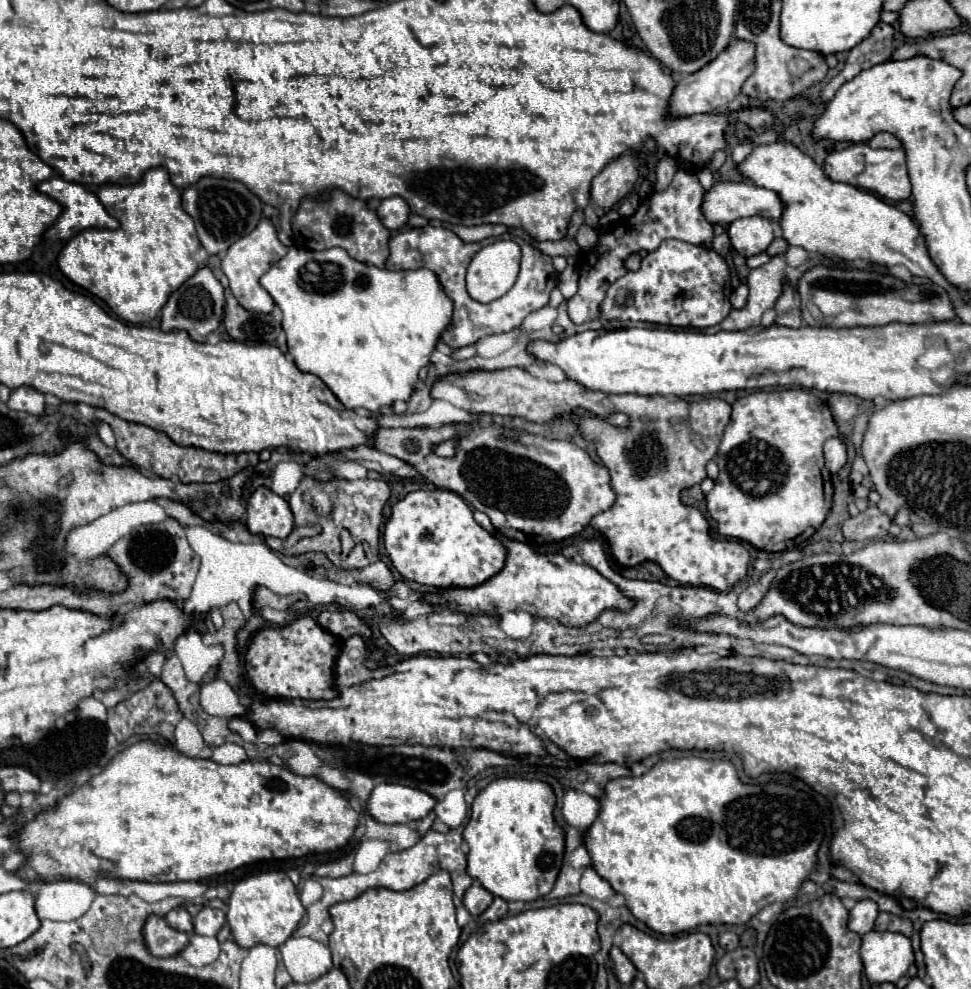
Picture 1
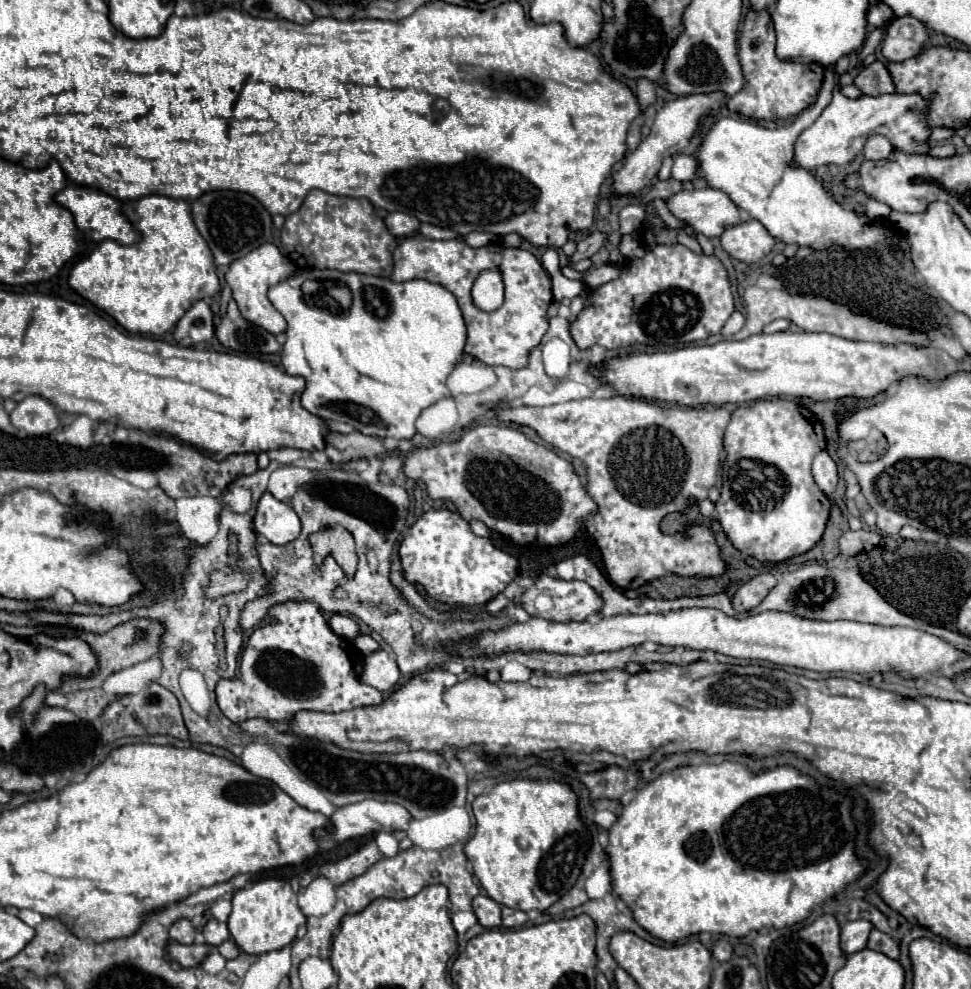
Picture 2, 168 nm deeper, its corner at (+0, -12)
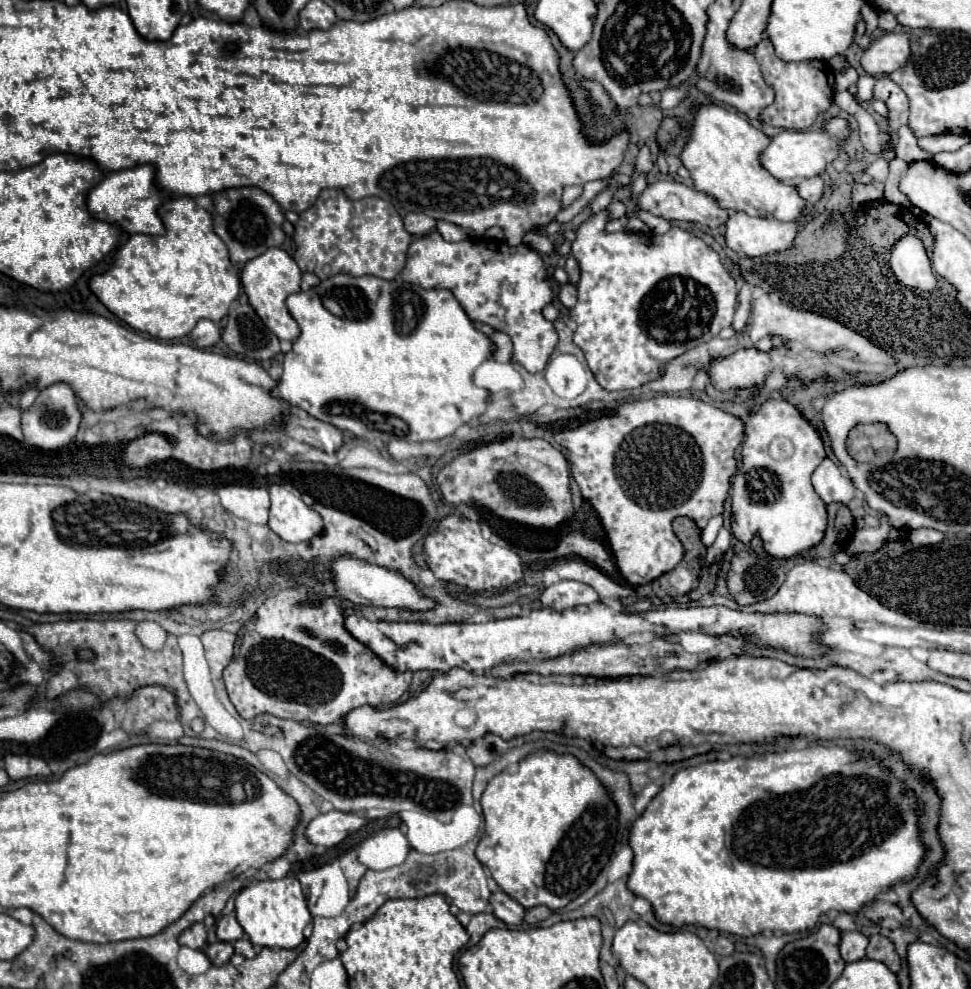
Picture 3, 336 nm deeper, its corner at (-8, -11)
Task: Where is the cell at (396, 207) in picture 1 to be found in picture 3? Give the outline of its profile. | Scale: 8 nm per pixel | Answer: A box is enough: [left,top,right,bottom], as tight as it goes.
[404,213,436,237]

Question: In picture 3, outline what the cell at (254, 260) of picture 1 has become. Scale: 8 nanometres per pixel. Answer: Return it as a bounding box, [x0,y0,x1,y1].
[240,247,302,341]

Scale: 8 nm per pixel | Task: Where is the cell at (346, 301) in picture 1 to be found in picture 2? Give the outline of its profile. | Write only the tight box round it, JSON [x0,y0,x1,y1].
[268,270,466,440]

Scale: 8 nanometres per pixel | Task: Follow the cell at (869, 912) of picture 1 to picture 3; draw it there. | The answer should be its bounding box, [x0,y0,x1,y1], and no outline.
[840,931,868,963]

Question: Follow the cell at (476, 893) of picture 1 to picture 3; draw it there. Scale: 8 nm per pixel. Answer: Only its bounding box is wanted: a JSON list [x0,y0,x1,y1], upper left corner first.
[490,891,526,925]

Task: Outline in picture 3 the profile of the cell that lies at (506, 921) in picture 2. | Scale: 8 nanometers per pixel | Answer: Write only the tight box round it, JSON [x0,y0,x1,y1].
[524,907,550,925]

